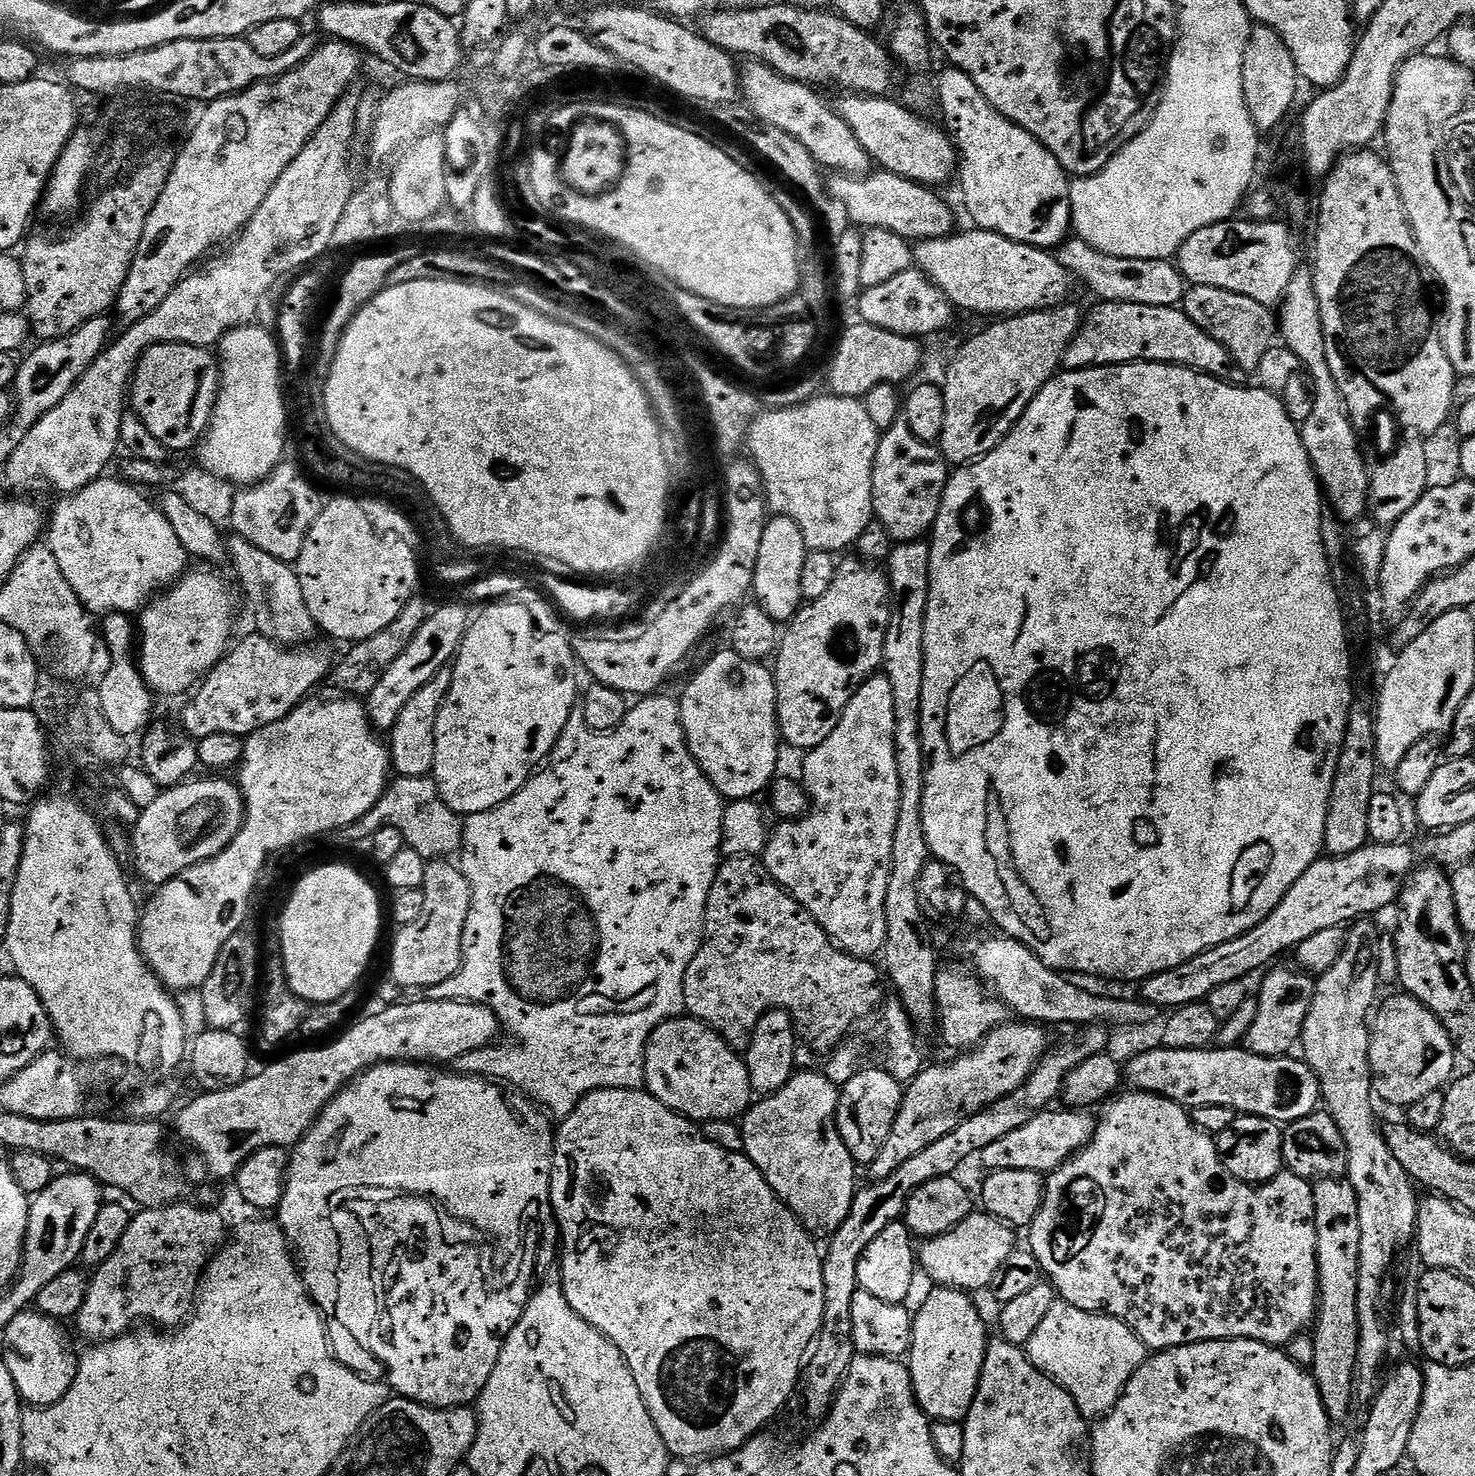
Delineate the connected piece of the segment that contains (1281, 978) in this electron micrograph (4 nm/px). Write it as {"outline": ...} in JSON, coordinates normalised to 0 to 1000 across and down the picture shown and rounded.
{"outline":[[[878,655],[864,656],[859,659],[860,661],[854,667],[852,690],[845,703],[846,712],[854,715],[872,715],[877,712],[878,707],[879,709],[884,701],[885,687],[888,684],[892,670],[892,664],[887,659]]]}

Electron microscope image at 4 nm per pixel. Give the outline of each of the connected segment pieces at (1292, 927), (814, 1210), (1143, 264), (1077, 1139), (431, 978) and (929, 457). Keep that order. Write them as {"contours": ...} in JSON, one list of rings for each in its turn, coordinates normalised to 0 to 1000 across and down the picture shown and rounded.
{"contours":[[[[928,570],[918,579],[898,579],[892,583],[885,592],[883,592],[883,595],[880,595],[880,598],[875,600],[865,616],[855,626],[850,627],[850,630],[812,646],[801,652],[801,654],[782,660],[775,665],[774,677],[787,684],[797,684],[805,680],[818,678],[819,675],[826,671],[826,668],[843,664],[854,656],[859,657],[865,652],[862,650],[866,650],[870,645],[875,646],[881,640],[885,638],[888,633],[894,633],[896,630],[902,629],[911,629],[915,625],[933,619],[930,618],[936,618],[943,612],[944,614],[948,610],[952,598],[959,590],[961,585],[959,583],[960,580],[955,570]]],[[[540,726],[534,731],[530,738],[513,745],[503,757],[504,766],[504,781],[514,790],[525,809],[542,826],[543,829],[551,836],[555,836],[558,832],[562,835],[568,833],[576,822],[578,812],[581,809],[580,793],[582,789],[576,779],[571,774],[567,762],[567,753],[569,746],[569,737],[561,731],[558,726]]],[[[725,161],[719,166],[717,175],[719,180],[729,187],[741,198],[746,205],[753,206],[774,206],[786,209],[797,209],[803,203],[804,190],[797,178],[777,175],[755,175],[742,169],[732,161]]],[[[708,752],[696,763],[690,763],[690,766],[685,766],[685,768],[671,774],[668,779],[664,782],[664,788],[668,789],[668,792],[677,793],[698,793],[706,795],[713,795],[717,793],[721,789],[727,785],[732,778],[736,778],[743,768],[744,757],[738,752],[721,752],[713,753]]],[[[299,581],[290,583],[287,602],[289,611],[286,614],[286,619],[281,625],[273,627],[266,640],[265,663],[274,671],[289,671],[302,665],[302,663],[312,657],[313,652],[313,633],[319,619],[319,598],[306,582]]],[[[612,282],[597,293],[591,319],[591,346],[607,368],[626,365],[631,360],[643,322],[644,316],[637,304],[620,297],[620,293]]]]}

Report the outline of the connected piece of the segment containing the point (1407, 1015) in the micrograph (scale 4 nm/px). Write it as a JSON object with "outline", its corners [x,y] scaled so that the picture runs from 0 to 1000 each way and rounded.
{"outline":[[[954,673],[944,675],[935,681],[929,694],[927,719],[930,723],[930,739],[934,746],[947,748],[949,752],[966,741],[977,739],[985,731],[988,713],[981,698],[966,680]]]}

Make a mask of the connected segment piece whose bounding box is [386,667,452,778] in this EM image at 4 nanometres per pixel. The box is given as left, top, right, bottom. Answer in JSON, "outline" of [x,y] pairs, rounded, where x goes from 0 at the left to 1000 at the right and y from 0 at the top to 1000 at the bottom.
{"outline":[[[306,452],[297,454],[286,467],[283,467],[275,476],[273,484],[270,484],[270,489],[267,489],[264,498],[262,499],[264,510],[266,513],[266,523],[268,526],[283,527],[292,526],[294,519],[294,503],[296,502],[296,493],[297,484],[300,481],[300,476],[302,476],[302,470],[305,470],[306,464]]]}

